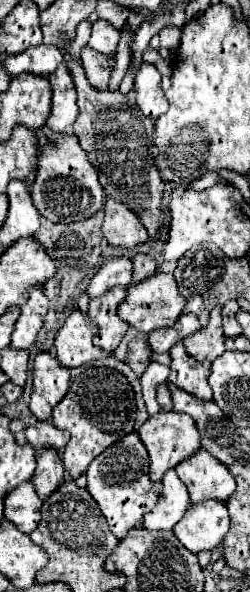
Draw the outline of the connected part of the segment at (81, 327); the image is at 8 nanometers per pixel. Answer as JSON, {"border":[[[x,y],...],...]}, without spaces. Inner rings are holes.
{"border":[[[78,310],[72,312],[66,318],[64,326],[56,332],[54,346],[58,352],[58,362],[64,368],[78,368],[86,362],[114,356],[102,348],[96,348],[92,344],[94,336],[96,336],[96,324],[82,312]]]}

